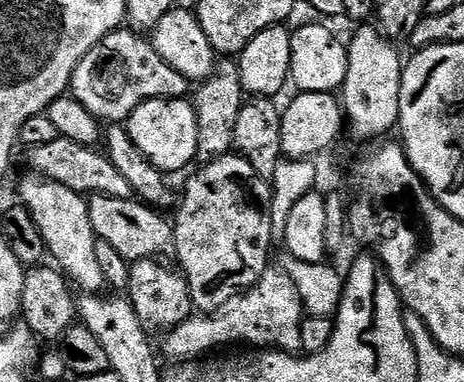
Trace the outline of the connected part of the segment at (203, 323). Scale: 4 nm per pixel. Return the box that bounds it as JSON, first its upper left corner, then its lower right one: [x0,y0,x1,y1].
[166,267,305,363]

